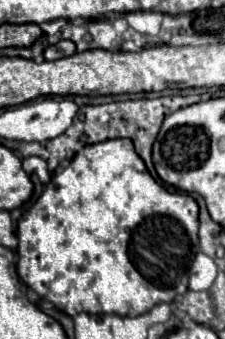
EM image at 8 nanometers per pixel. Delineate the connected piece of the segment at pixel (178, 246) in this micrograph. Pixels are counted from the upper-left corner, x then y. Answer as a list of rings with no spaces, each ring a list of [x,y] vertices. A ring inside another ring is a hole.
[[[118,138],[118,140],[104,140],[98,144],[84,146],[72,162],[52,176],[52,180],[46,184],[42,196],[36,200],[36,204],[18,220],[18,276],[28,282],[28,286],[40,294],[42,298],[50,300],[56,308],[66,312],[68,316],[76,316],[80,312],[88,314],[118,314],[118,316],[140,316],[150,312],[156,304],[162,302],[174,302],[182,298],[188,292],[188,272],[190,266],[200,250],[198,244],[198,204],[190,194],[180,192],[168,192],[164,186],[160,186],[150,172],[146,170],[142,158],[134,152],[132,140]]]

